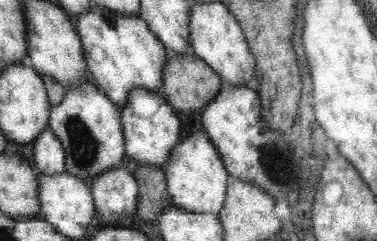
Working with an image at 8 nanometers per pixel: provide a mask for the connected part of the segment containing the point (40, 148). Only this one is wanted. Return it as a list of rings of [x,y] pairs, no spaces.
[[[44,129],[32,143],[32,160],[40,173],[53,176],[64,172],[65,151],[61,141],[50,129]]]

